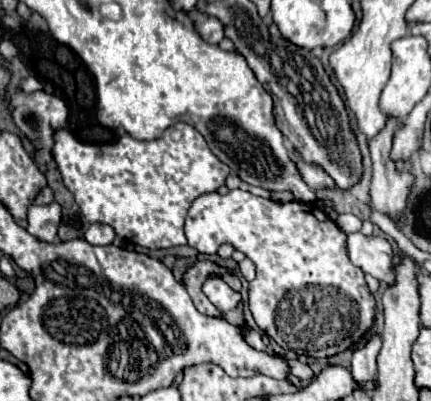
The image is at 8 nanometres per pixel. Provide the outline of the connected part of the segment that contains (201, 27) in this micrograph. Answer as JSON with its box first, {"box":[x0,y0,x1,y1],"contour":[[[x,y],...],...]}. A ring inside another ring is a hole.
{"box":[196,17,224,45],"contour":[[[208,17],[206,21],[196,23],[196,31],[206,43],[212,43],[212,45],[218,45],[224,39],[224,25],[214,17]]]}

